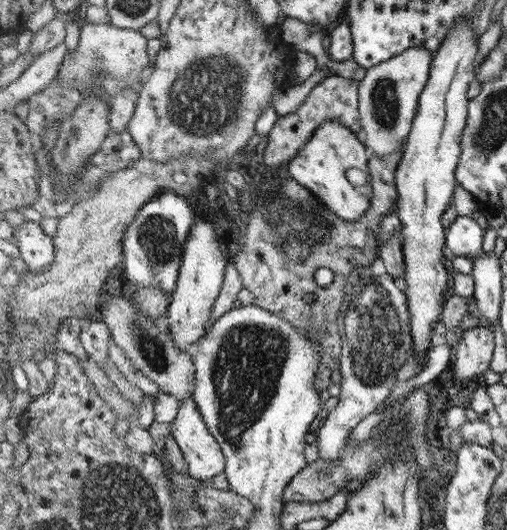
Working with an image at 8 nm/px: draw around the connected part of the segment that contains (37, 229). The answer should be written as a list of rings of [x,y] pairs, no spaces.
[[[26,220],[15,233],[15,240],[23,260],[32,275],[39,275],[56,261],[55,238],[50,238],[42,224]]]

